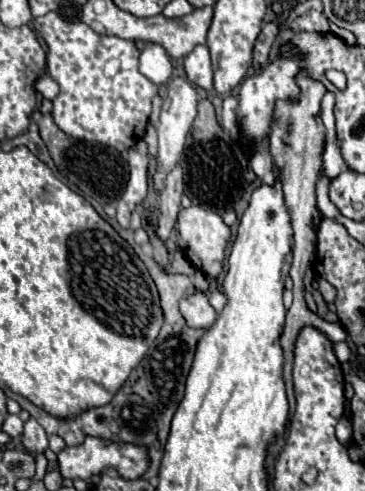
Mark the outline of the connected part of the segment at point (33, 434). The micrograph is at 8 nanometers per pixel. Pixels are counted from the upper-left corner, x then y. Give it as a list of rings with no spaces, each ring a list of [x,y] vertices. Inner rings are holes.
[[[28,419],[24,423],[24,431],[22,431],[22,445],[30,451],[30,453],[38,453],[44,451],[48,447],[48,437],[44,433],[44,429],[38,425],[36,419]]]

